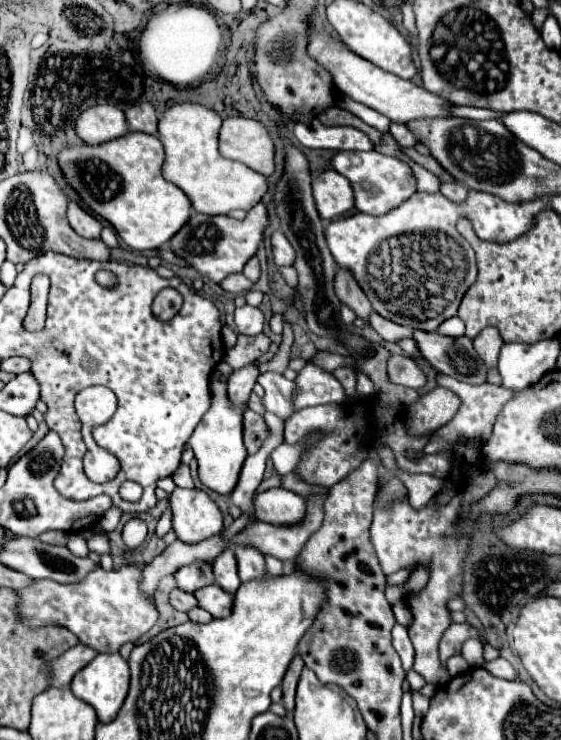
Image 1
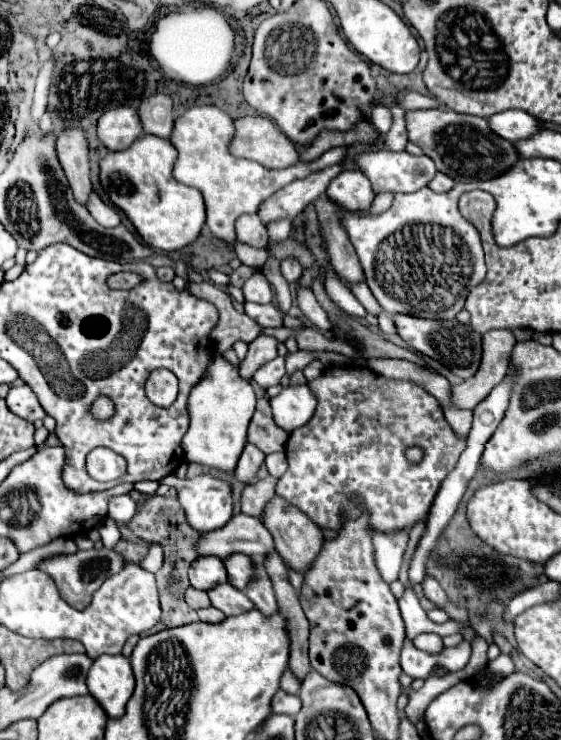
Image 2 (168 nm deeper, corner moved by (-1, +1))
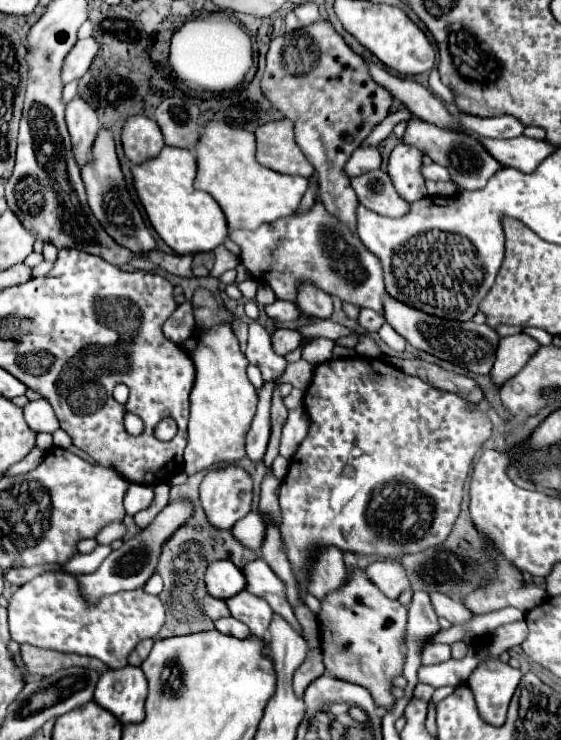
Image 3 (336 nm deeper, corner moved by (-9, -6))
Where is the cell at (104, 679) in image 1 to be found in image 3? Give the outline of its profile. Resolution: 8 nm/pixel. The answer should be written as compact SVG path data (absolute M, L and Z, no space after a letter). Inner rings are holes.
M126 665L100 675L94 701L118 717L120 723L140 723L144 719L146 693L148 683L142 669Z

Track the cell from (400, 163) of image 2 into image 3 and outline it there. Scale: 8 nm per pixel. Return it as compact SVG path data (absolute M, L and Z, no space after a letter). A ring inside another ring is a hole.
M430 163L430 165L422 165L422 175L424 179L432 179L432 181L448 181L450 175L444 167L438 167L436 163Z

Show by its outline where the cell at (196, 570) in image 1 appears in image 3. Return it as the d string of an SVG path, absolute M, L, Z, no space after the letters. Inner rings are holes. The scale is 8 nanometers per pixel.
M214 561L204 575L206 591L218 599L230 599L246 587L242 571L232 561Z

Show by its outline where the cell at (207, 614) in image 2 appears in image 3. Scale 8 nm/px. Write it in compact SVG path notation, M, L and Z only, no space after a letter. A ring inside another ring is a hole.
M224 617L224 619L218 619L218 621L214 621L214 625L216 625L216 629L220 631L220 633L226 633L226 635L234 635L234 637L246 637L246 635L250 635L250 631L248 631L248 627L244 625L244 623L240 623L238 619L234 619L234 617Z

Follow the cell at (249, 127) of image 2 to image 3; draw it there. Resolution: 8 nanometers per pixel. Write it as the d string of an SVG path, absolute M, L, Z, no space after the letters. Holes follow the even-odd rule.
M290 119L270 121L256 131L256 161L276 173L310 177L314 173L312 163L300 151L294 141Z

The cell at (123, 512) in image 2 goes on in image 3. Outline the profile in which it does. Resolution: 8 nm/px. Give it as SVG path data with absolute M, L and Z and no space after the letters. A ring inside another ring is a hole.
M130 483L130 489L124 497L124 509L128 515L136 515L138 511L146 509L154 499L154 491L150 485L138 485Z

